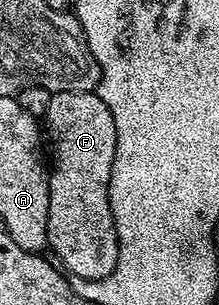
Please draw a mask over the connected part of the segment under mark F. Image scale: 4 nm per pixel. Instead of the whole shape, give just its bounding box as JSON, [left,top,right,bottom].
[43,92,119,281]

